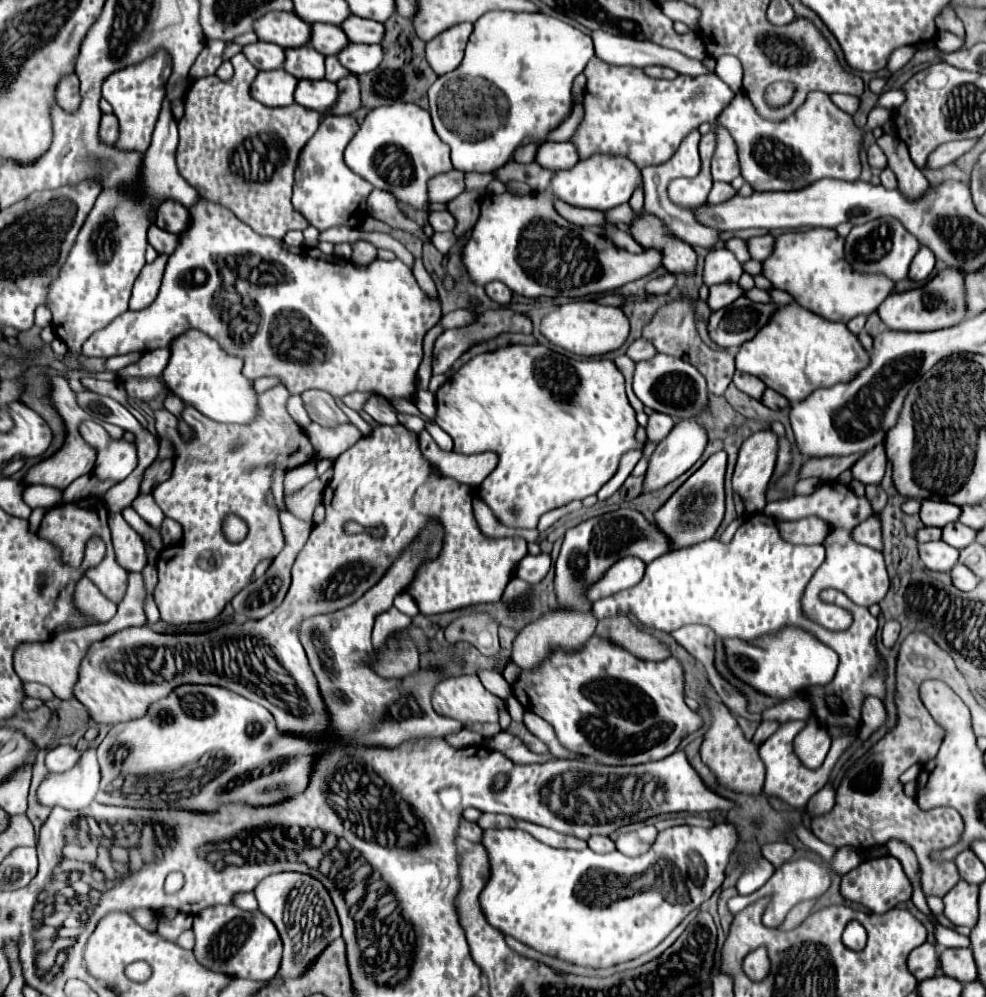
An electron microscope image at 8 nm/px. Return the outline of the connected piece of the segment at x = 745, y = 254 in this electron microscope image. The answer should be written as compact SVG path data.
M734 237L734 239L726 241L726 243L724 243L724 247L726 247L726 249L730 249L730 251L738 257L738 261L740 261L740 263L746 263L746 261L750 261L750 259L752 259L752 257L750 257L750 251L748 251L748 243L746 243L744 239Z

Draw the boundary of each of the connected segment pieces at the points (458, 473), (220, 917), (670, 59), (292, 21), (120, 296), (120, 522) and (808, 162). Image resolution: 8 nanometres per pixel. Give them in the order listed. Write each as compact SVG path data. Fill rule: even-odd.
M436 451L434 459L442 459L442 471L459 483L477 487L496 467L496 453L480 453L480 455L458 455L454 451Z
M236 905L206 907L194 915L194 957L196 961L218 973L226 973L240 979L268 981L276 975L282 957L282 941L274 923L262 913L250 913Z
M592 31L592 41L594 41L594 49L596 49L596 57L602 59L604 63L608 65L628 65L628 67L646 67L646 65L660 65L660 67L670 67L682 75L708 75L708 73L714 73L714 69L708 69L702 61L698 59L690 59L678 51L672 51L672 49L666 49L666 47L658 47L650 41L636 41L636 39L630 39L630 37L622 37L622 35L614 35L614 33L608 33L608 31Z
M272 11L270 15L264 15L262 19L258 19L254 31L260 37L260 41L276 43L284 49L304 47L310 43L312 37L312 27L304 19L300 19L296 13L284 11Z
M106 191L106 195L98 195L78 239L68 255L66 267L58 281L50 287L50 311L54 315L52 325L56 335L68 345L70 353L78 353L84 339L94 331L110 325L118 315L128 309L128 299L132 293L132 285L144 267L144 251L146 251L146 231L148 231L146 215L130 203L130 199L122 199L122 195L114 195L114 191Z
M110 513L108 525L112 531L112 543L118 563L126 571L142 571L148 563L148 553L142 537L124 521L122 513Z
M812 91L808 95L808 99L804 101L804 105L798 107L790 117L786 117L782 121L770 121L770 119L764 119L762 115L758 115L754 103L744 93L736 93L730 107L726 107L726 111L722 111L718 115L716 125L728 127L728 133L732 135L732 139L736 141L736 147L738 147L742 177L744 177L744 181L748 181L754 187L754 191L796 191L796 189L802 189L802 187L806 187L818 179L824 179L824 177L856 181L860 175L858 143L860 143L862 135L874 128L882 127L891 117L892 114L889 110L876 106L870 111L866 126L856 129L852 115L848 115L848 119L846 119L846 113L842 113L842 117L840 117L840 109L830 101L830 97L826 93Z

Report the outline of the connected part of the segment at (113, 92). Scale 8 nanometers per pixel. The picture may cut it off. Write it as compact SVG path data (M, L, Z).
M158 49L154 55L146 57L144 61L132 67L118 69L104 79L102 97L112 105L114 115L120 121L120 139L116 141L116 147L130 149L130 151L136 149L142 153L148 149L170 75L172 75L172 59L164 49Z

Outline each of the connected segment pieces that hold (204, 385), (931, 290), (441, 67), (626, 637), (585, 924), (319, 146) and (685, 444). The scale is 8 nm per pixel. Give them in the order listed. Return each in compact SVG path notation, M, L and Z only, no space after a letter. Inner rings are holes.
M186 331L170 345L170 361L162 373L164 381L186 405L192 405L196 411L218 423L238 423L250 425L258 417L258 393L254 383L244 377L244 361L238 355L230 355L222 345L202 335L200 331Z
M944 269L922 289L890 293L878 307L878 315L890 331L936 331L958 325L966 317L962 283L964 275L958 275L958 271Z
M460 23L458 27L450 27L450 31L444 31L438 35L438 39L432 39L426 45L426 59L438 75L450 73L462 63L470 33L472 23Z
M618 615L618 619L602 619L602 623L596 627L596 635L598 639L624 647L638 659L662 661L670 657L668 649L662 643L658 643L652 635L636 629L626 615Z
M720 823L714 825L710 829L704 827L690 827L690 825L682 825L682 827L670 827L658 833L656 841L652 843L650 851L638 855L638 857L626 857L620 851L612 851L612 853L594 853L592 849L582 849L582 851L570 851L570 849L554 849L548 847L544 843L540 843L538 839L534 839L532 835L528 835L526 831L520 829L498 829L498 831L484 831L482 843L488 849L490 855L490 863L492 863L492 875L490 881L486 883L484 891L482 891L482 909L484 915L488 919L488 923L492 923L496 929L502 929L506 935L516 937L518 941L530 945L532 949L540 951L540 953L548 953L548 955L556 955L564 961L576 963L576 965L584 965L584 967L610 967L616 963L624 963L630 959L636 959L638 955L654 949L676 925L680 925L680 921L694 909L698 909L706 899L710 899L710 895L722 885L724 881L724 869L730 861L730 853L734 851L738 841L738 835L734 831L732 825L728 823Z
M324 115L318 131L304 145L304 149L300 153L298 167L296 167L292 205L318 231L326 231L326 229L338 227L338 225L360 227L366 217L366 213L364 213L366 199L374 187L370 183L366 183L354 171L350 171L342 159L342 153L356 131L358 131L358 123L350 115Z
M698 417L680 419L680 421L674 425L674 429L658 443L654 455L650 457L648 471L646 471L646 481L644 481L644 493L646 493L646 491L660 489L660 487L668 485L670 481L678 479L682 473L686 473L686 471L700 459L700 455L704 453L706 445L708 445L708 433L706 433L706 429L700 425Z

